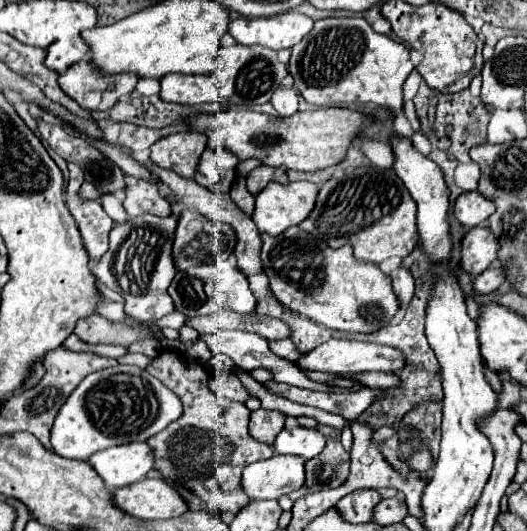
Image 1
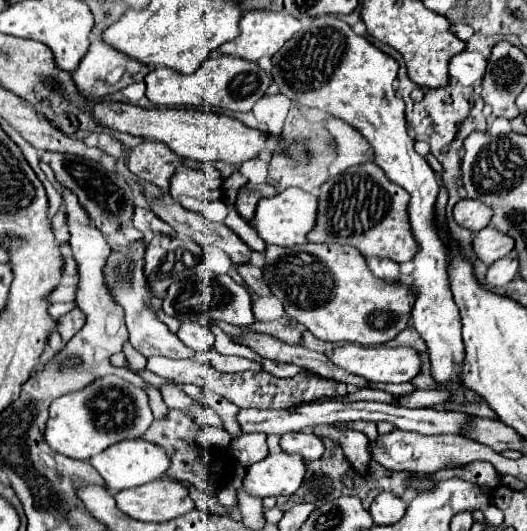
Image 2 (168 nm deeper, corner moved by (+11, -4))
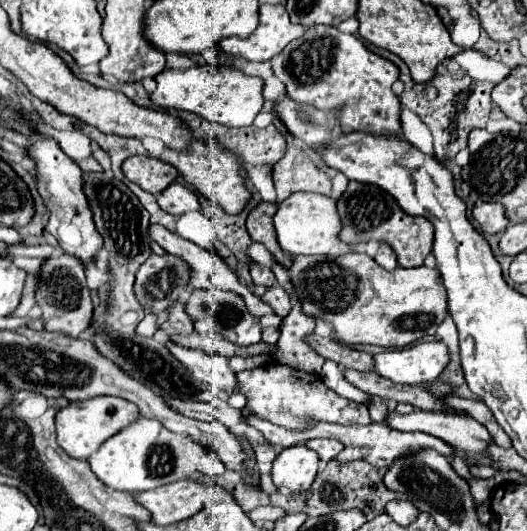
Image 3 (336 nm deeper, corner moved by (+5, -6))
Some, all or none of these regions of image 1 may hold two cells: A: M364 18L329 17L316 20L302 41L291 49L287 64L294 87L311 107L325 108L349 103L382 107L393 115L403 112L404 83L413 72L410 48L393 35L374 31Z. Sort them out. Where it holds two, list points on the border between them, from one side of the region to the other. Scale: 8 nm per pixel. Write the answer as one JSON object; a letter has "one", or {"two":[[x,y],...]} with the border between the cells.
{"A":"one"}

